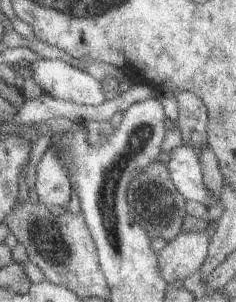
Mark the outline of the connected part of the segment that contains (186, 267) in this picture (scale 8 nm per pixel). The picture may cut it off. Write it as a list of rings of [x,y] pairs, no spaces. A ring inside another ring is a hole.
[[[210,231],[181,232],[173,240],[161,244],[157,253],[158,269],[169,285],[177,279],[184,280],[187,276],[194,275],[200,269],[208,255],[209,238]]]

